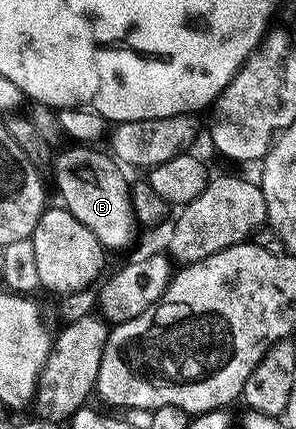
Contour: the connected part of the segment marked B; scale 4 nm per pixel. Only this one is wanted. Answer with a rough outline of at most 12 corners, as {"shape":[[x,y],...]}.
{"shape":[[72,144],[53,159],[63,205],[107,251],[140,225],[109,154]]}

